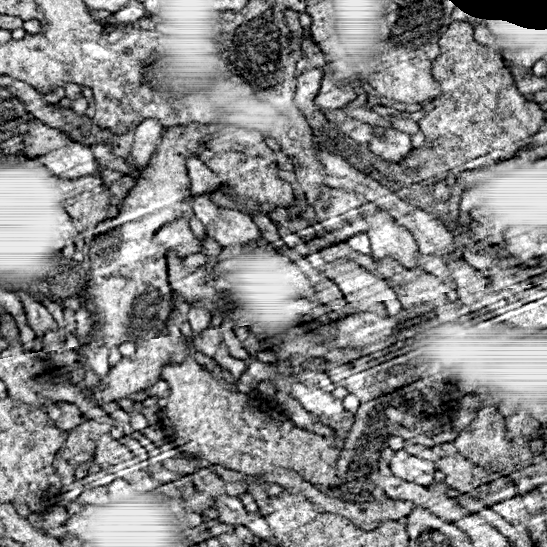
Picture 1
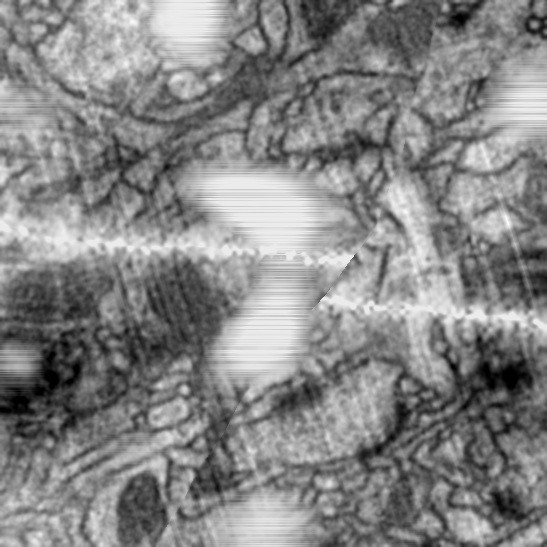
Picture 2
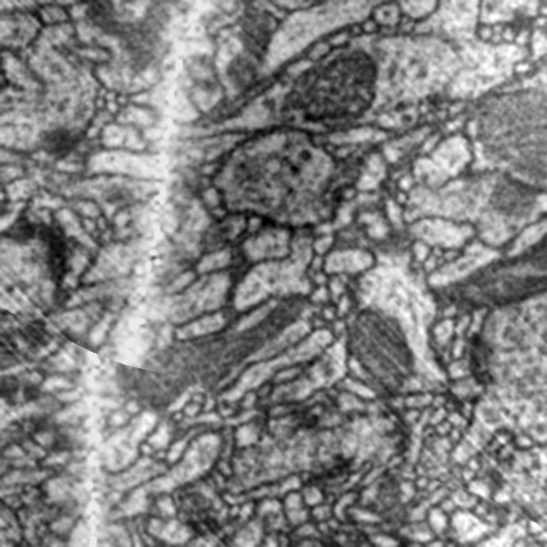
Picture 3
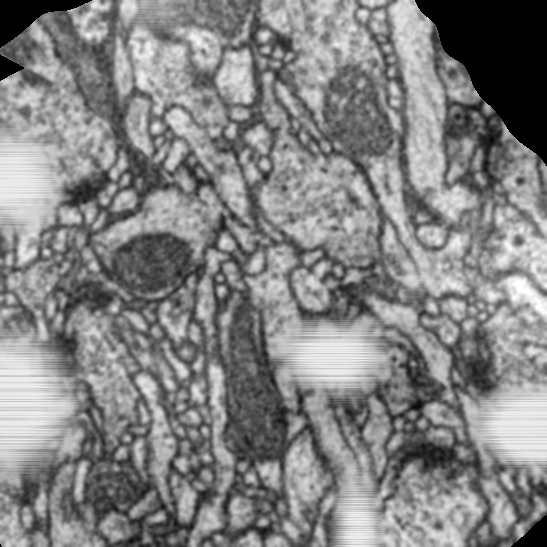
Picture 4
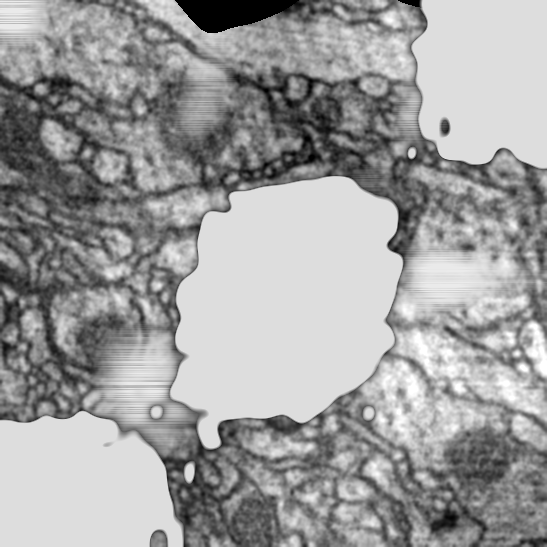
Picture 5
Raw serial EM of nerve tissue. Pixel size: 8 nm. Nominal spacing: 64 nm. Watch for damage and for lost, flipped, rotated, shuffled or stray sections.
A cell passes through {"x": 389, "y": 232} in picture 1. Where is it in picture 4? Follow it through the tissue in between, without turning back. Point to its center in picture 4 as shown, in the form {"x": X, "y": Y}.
{"x": 377, "y": 431}

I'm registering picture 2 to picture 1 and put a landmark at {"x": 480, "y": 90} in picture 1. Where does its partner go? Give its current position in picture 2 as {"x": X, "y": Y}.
{"x": 101, "y": 25}

